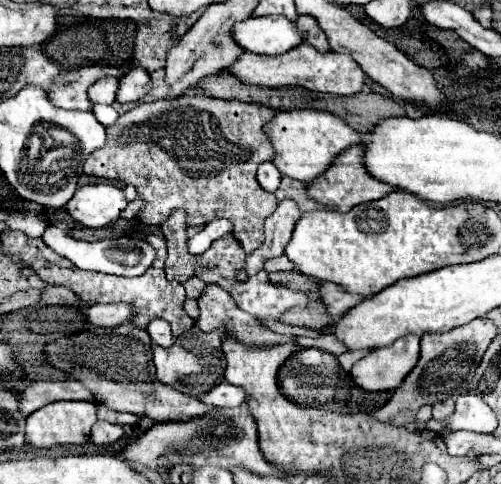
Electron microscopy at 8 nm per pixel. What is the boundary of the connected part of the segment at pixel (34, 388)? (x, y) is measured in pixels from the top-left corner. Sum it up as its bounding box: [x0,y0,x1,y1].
[20,379,92,417]

